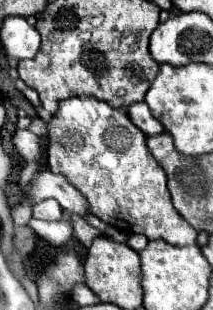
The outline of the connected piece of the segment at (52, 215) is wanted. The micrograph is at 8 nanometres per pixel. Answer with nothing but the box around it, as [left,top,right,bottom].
[33,199,63,221]

